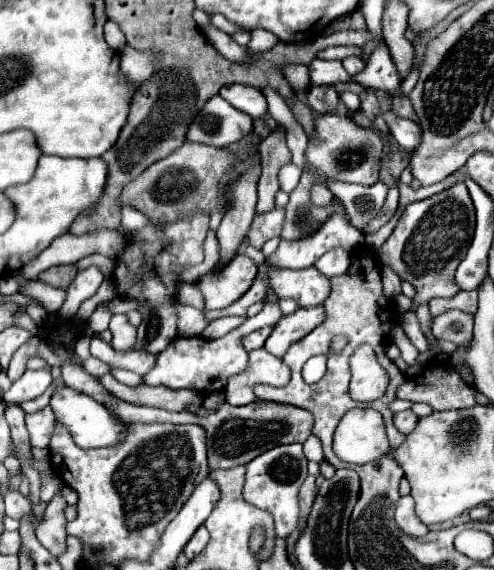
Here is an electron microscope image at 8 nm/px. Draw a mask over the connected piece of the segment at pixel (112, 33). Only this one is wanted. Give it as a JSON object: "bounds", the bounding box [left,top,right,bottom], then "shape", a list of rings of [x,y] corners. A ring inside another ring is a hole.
{"bounds":[105,22,125,50],"shape":[[[107,22],[105,24],[105,40],[107,44],[113,48],[113,50],[121,50],[125,46],[125,36],[123,32],[119,30],[119,26],[115,26],[115,22]]]}

